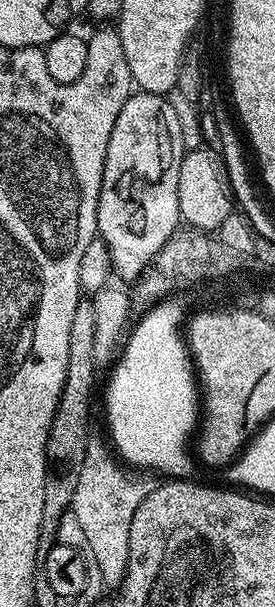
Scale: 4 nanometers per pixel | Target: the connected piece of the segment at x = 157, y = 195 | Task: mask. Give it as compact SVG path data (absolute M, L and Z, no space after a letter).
M134 91L123 102L115 126L107 142L107 158L103 162L103 186L99 190L97 207L97 236L109 253L112 271L127 282L133 282L156 258L164 243L182 223L179 210L179 166L183 155L181 119L165 96Z

